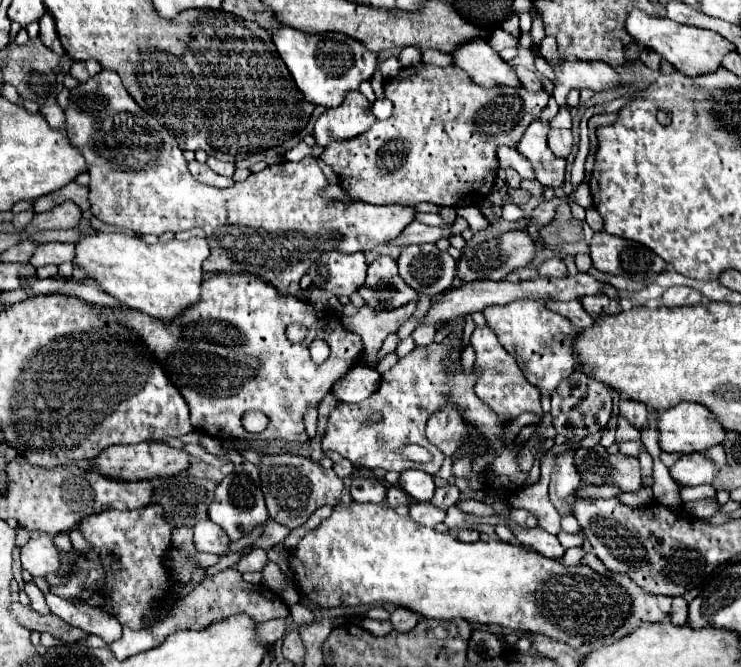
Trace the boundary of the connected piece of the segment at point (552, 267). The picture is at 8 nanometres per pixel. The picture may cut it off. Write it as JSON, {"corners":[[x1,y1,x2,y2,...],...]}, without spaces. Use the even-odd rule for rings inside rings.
{"corners":[[554,257,554,259,548,259,544,263,538,265,538,275,540,277,566,277,566,265,562,259]]}

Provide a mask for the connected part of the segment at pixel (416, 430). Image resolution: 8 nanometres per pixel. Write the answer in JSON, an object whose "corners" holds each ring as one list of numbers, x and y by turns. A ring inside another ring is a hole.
{"corners":[[444,341,430,343,428,347,416,347,406,357,398,359,398,363,382,375,380,387,368,399,364,399,362,403,356,403,356,405,340,403,338,407,332,409,332,413,328,417,326,435,322,439,322,449,324,451,330,451,330,449,338,451,342,457,350,459,352,465,356,465,356,467,368,467,368,469,382,467,386,471,422,469,422,471,434,475,442,465,442,453,438,447,434,447,426,439,424,427,426,427,428,417,440,405,444,405,444,397,452,397,452,401,456,401,460,405,460,413,462,413,464,421,472,423,476,427,476,431,490,441,490,447,488,447,490,451,502,449,504,425,486,405,480,403,480,399,474,397,472,387,476,381,476,373,464,375,462,369,458,367,456,377,452,377,452,381,448,381,448,377,444,377,444,373,440,373,442,359,444,359],[372,411,384,413,382,421,378,425,364,425,364,419],[408,443,416,443,416,445,426,447,432,453,432,461,430,463,414,463,414,461,402,459,398,455,398,447,408,445]]}

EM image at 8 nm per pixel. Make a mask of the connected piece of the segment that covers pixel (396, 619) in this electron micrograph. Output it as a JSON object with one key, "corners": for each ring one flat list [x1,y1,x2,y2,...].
{"corners":[[396,609,392,615,390,615,390,623,392,623,392,629,398,631,398,633,408,633,416,623,418,623,420,617,416,617,416,613,408,611,408,609]]}

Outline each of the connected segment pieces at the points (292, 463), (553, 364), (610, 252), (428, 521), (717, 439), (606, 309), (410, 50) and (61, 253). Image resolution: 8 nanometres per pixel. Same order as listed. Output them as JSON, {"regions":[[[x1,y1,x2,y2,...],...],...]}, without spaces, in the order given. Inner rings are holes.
{"regions":[[[264,455,260,463,260,479,262,479,262,493,266,497,266,507,270,517,286,525,290,529,296,529,308,521,308,517,322,505,338,505,338,499,342,495,344,483,332,469,322,469,318,463,296,457,296,455]],[[518,299,508,305,490,305,484,311,486,325,498,335,502,347,518,361,526,379,538,387,542,395,552,395,562,379,566,379,576,369,576,357,572,351,572,339,576,329,570,321,552,313,536,299]],[[604,231,594,233,590,257,598,271,622,275,632,281,652,281,666,269,664,259,648,247]],[[412,503,410,505,410,517,416,519,420,525,436,527,438,523,442,523,446,519,446,511,438,509,432,503]],[[678,403,658,415,660,449,666,453,704,453,708,447,724,441,724,427,700,403]],[[600,293,600,295,586,295,586,297,580,297,580,303,584,305,584,309,596,317,596,315,614,315,618,313,618,301,616,299,610,299,608,295]],[[404,47,398,55,402,67,408,67,408,65,416,65,420,63,420,49,418,47]],[[42,243,36,247,30,263,34,267,42,265,62,265,74,259,74,243]]]}

